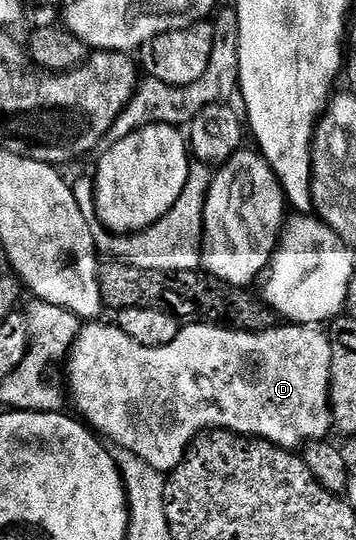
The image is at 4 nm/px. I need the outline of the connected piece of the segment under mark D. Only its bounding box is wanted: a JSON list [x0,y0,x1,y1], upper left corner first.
[64,322,332,474]

